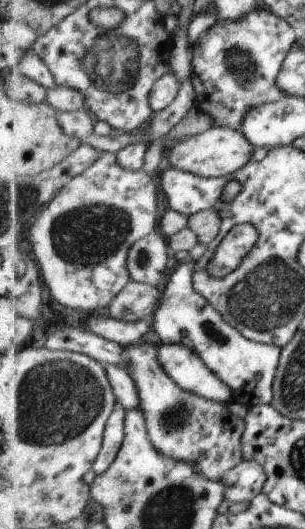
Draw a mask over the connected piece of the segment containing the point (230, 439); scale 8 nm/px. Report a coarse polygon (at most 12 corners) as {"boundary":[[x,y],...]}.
{"boundary":[[152,335],[125,346],[158,451],[224,479],[248,423],[182,389]]}

